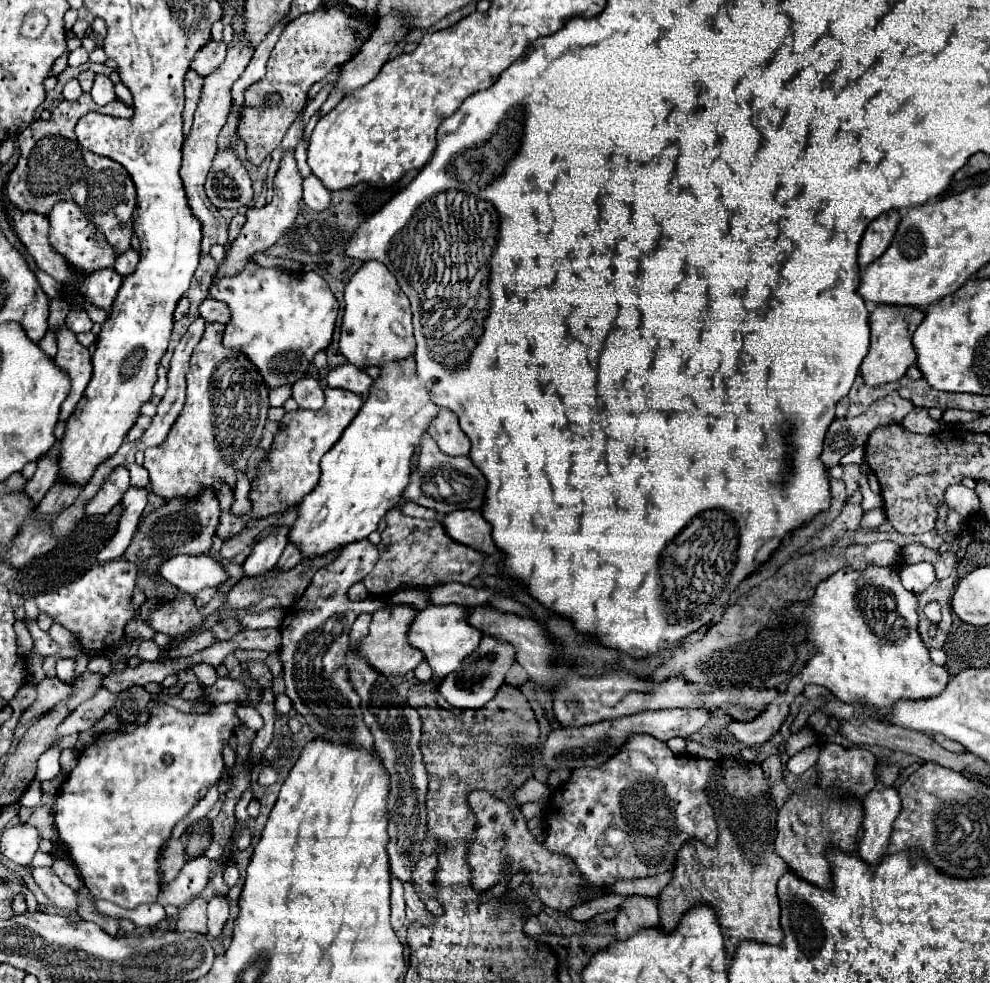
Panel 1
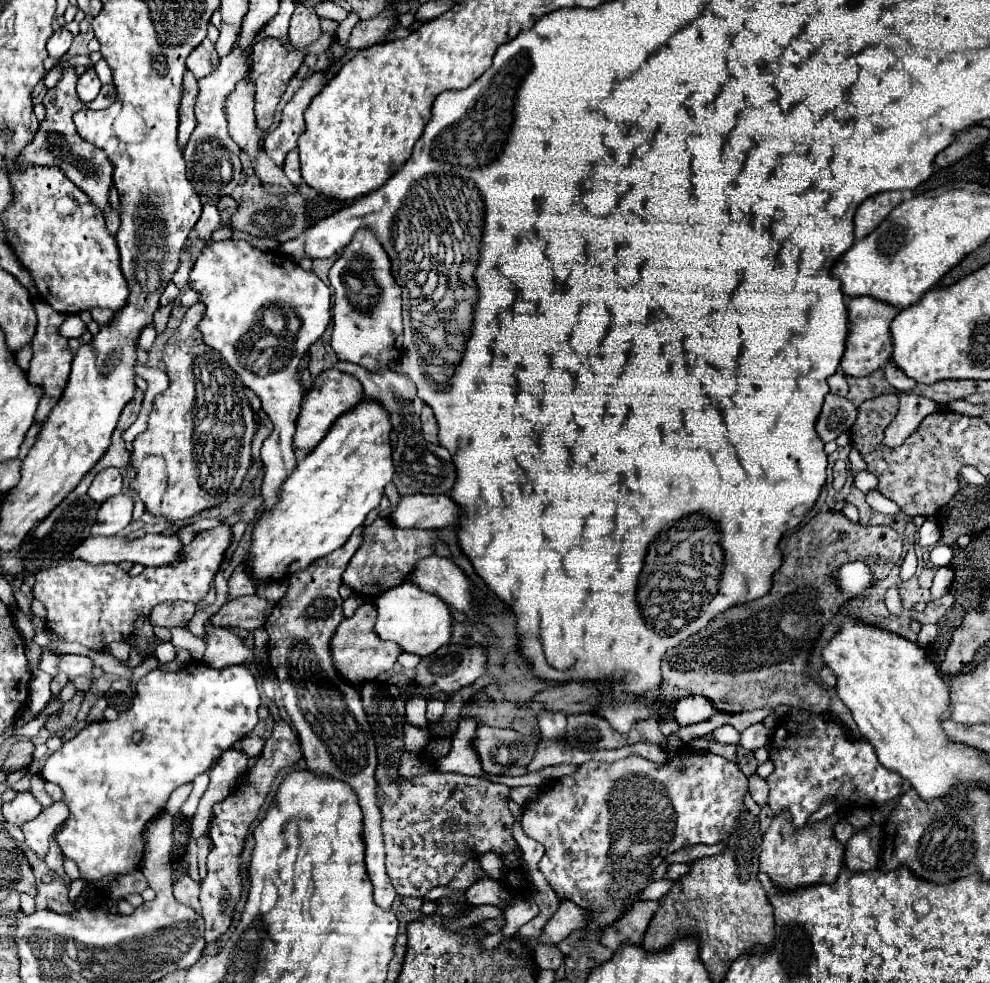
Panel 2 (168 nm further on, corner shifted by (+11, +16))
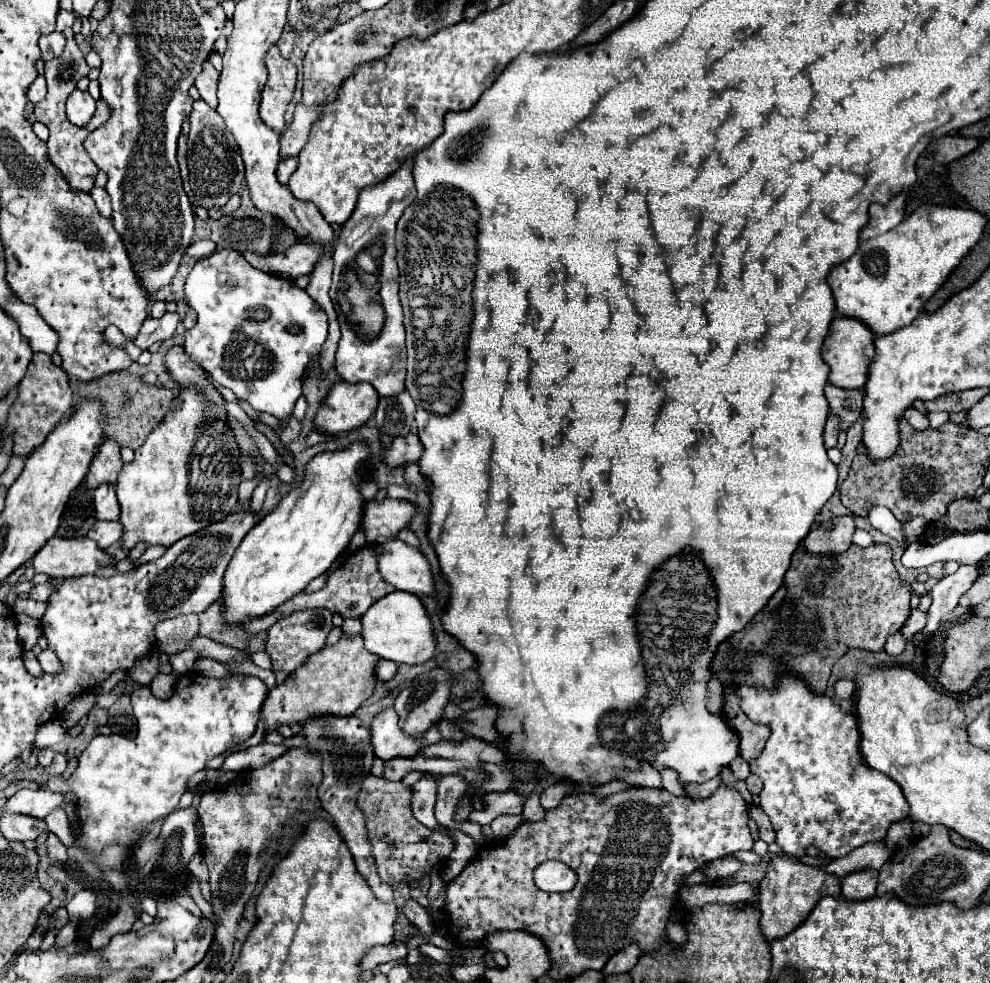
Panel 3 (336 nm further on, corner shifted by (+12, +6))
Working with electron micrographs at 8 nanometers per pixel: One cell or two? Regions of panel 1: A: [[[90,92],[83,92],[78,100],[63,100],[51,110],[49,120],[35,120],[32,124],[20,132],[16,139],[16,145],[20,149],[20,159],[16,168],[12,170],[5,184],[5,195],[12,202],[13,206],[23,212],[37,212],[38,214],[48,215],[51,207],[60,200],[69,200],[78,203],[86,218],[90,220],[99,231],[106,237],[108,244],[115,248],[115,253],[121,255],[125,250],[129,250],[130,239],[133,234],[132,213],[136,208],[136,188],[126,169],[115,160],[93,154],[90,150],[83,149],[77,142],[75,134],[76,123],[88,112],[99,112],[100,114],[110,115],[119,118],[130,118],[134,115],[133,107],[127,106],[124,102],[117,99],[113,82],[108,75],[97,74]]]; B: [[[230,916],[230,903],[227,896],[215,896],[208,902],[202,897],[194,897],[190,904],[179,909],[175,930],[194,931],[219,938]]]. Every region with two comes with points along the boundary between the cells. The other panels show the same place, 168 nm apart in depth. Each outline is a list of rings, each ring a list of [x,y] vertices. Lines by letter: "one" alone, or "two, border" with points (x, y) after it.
A: two, border (89, 92), (90, 97), (98, 105), (105, 105), (116, 99)
B: two, border (207, 902), (206, 918), (207, 934)

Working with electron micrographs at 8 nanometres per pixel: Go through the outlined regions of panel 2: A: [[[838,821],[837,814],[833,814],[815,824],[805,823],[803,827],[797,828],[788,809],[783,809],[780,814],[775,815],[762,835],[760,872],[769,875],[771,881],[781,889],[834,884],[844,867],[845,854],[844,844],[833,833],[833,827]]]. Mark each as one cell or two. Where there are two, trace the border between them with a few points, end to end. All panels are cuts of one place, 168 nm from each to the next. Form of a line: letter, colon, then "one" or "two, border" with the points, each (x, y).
A: one

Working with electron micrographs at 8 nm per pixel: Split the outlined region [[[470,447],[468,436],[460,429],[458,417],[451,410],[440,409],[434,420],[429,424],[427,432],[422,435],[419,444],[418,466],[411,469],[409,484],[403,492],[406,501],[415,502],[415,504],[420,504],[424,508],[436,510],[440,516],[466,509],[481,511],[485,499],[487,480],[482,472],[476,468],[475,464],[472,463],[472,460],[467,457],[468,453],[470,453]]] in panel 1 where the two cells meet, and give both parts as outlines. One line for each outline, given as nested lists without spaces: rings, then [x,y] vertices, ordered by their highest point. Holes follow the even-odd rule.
[[[440,409],[427,431],[443,454],[458,457],[470,453],[470,440],[460,429],[458,417],[451,410]]]
[[[428,431],[422,435],[419,444],[418,466],[411,469],[409,484],[404,489],[403,496],[406,501],[415,502],[424,508],[436,510],[440,516],[458,510],[481,511],[487,480],[472,460],[467,456],[447,456],[440,451]]]

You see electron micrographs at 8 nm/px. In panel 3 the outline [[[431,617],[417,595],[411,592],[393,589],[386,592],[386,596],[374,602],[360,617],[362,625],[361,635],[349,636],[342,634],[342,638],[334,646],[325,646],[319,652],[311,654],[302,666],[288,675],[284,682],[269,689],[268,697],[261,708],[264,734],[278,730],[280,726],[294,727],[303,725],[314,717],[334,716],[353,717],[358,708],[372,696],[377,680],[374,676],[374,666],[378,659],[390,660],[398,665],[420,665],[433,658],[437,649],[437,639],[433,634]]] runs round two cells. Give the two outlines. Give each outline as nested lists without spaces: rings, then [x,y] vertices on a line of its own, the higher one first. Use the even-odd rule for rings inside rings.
[[[396,589],[386,592],[386,596],[374,602],[360,617],[364,646],[370,653],[376,653],[379,659],[398,665],[420,665],[430,661],[437,649],[431,617],[417,595]]]
[[[343,633],[341,637],[334,646],[325,646],[311,654],[284,682],[269,689],[261,708],[265,735],[266,732],[278,730],[280,726],[303,725],[314,717],[353,717],[357,709],[372,696],[377,686],[374,666],[379,657],[367,650],[361,635]]]

